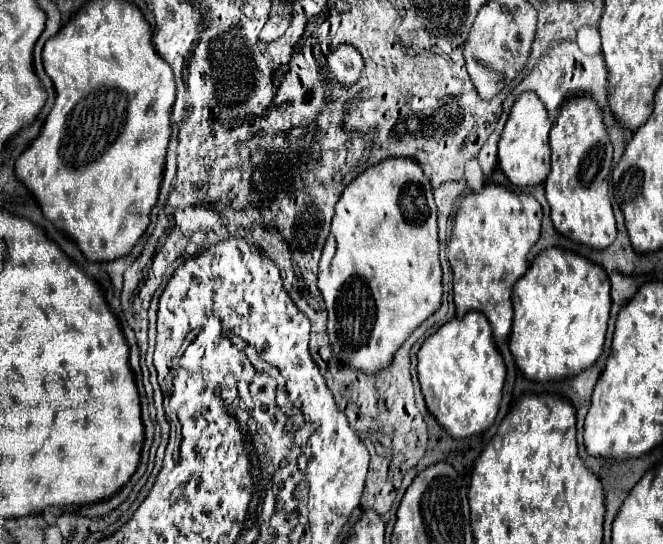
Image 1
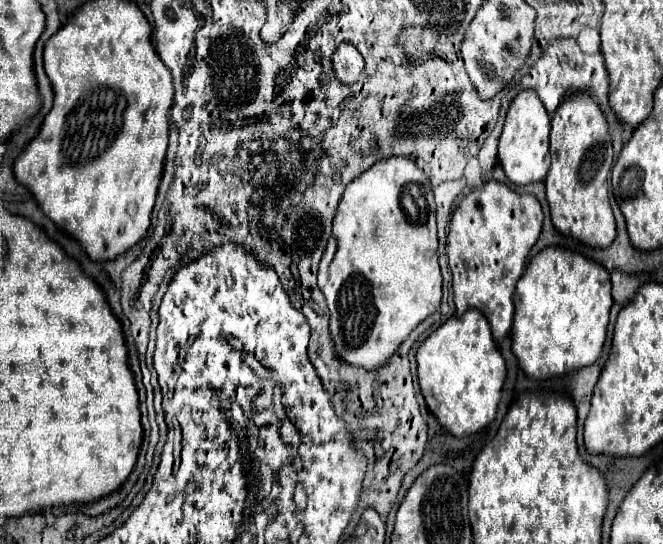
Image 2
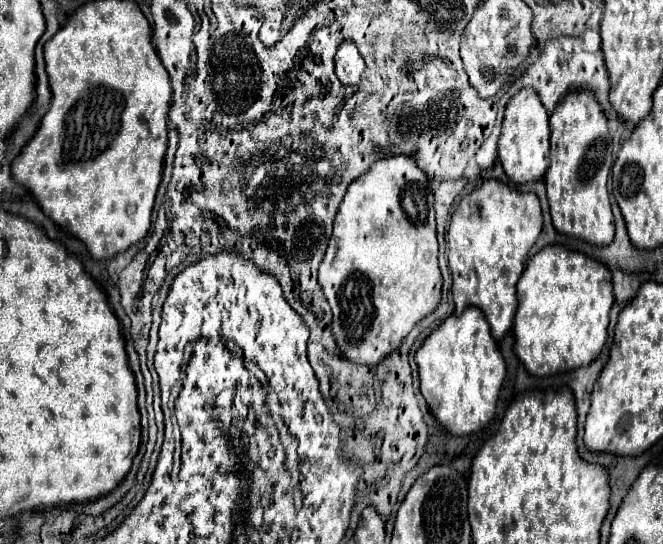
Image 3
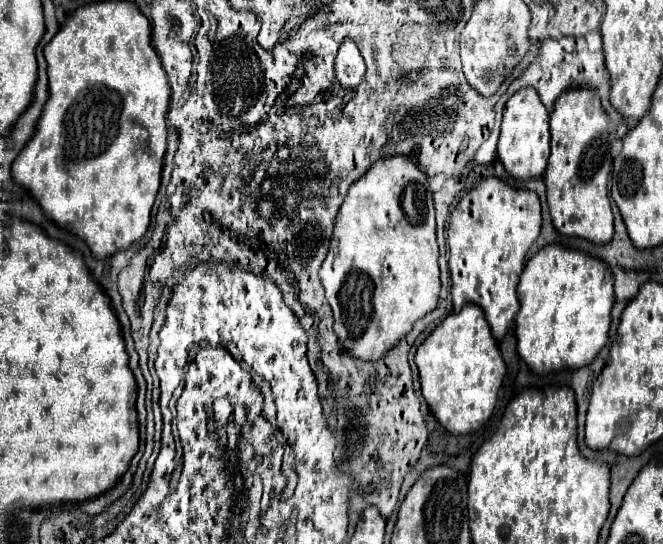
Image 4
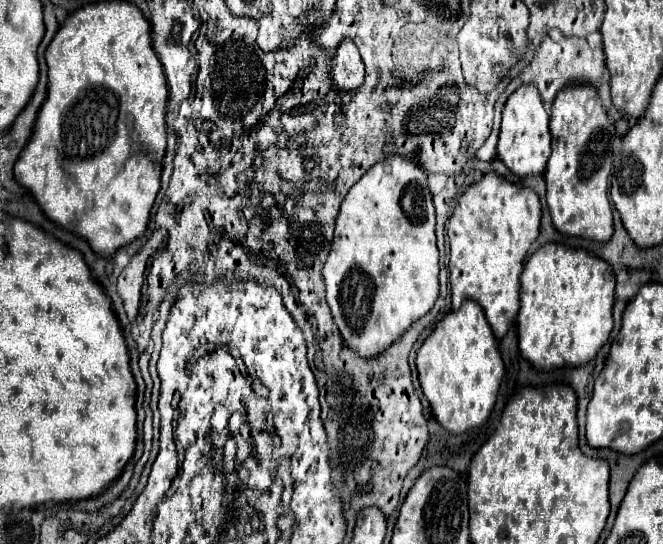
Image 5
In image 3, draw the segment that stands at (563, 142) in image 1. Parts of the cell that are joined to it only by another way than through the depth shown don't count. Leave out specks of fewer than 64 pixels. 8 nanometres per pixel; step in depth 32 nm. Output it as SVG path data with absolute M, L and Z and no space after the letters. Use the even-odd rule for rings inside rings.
M568 92L550 116L550 132L550 168L544 182L554 228L596 246L610 244L614 240L614 216L606 182L614 158L608 120L596 96L592 92Z

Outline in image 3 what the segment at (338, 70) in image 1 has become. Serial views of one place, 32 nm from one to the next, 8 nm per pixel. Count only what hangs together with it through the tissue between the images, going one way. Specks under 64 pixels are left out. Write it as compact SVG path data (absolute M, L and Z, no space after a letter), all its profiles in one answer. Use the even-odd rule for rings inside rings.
M344 40L334 56L336 76L344 86L356 86L364 72L364 60L352 40Z

